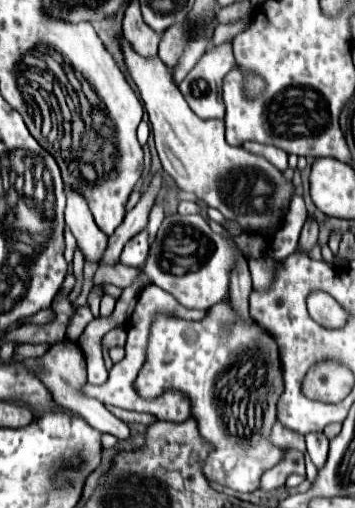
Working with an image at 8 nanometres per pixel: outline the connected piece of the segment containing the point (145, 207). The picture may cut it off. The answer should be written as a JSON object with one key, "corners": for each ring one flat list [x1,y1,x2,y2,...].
{"corners":[[156,175,156,177,152,179,150,189,142,195,142,199,138,201,138,205,136,205,132,211,126,213,122,225,114,231,112,237,108,237,108,247,106,247,106,251,104,251,102,259,100,259,100,265,116,265,116,263,120,261,120,253,122,253,124,245,126,245,136,233,140,233,140,231,146,227,146,223,148,223,148,213,150,213,150,209,152,209,152,205,154,205,154,199,156,199,158,191,160,191,160,175]]}

